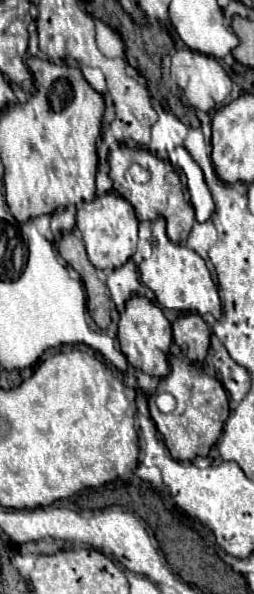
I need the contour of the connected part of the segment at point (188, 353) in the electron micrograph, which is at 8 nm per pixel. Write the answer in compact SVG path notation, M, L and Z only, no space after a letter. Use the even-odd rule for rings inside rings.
M187 313L173 323L173 341L191 363L203 363L209 353L211 331L201 315Z

